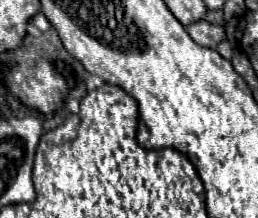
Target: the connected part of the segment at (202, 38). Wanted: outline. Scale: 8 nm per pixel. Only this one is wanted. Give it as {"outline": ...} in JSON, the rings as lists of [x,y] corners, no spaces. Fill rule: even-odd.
{"outline":[[[204,20],[190,24],[186,30],[188,30],[190,38],[192,38],[196,44],[206,46],[206,48],[212,48],[212,50],[214,50],[222,40],[226,40],[226,32],[224,32],[222,26],[208,24],[208,22],[204,22]]]}

